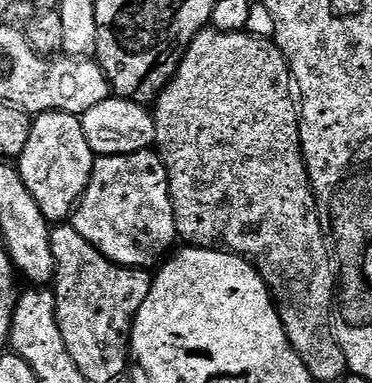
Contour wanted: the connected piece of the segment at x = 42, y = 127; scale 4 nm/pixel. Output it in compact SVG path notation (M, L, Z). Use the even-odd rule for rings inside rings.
M52 110L33 119L28 143L16 160L16 169L24 180L24 186L40 205L40 212L43 212L47 222L60 224L71 217L74 207L91 182L95 157L77 115Z

